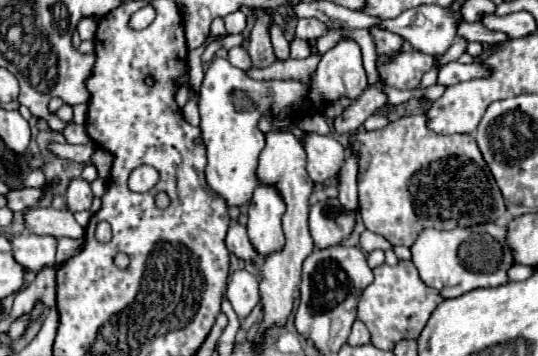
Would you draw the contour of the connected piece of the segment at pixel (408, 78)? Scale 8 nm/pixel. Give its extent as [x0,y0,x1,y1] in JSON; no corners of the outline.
[378,51,434,89]

